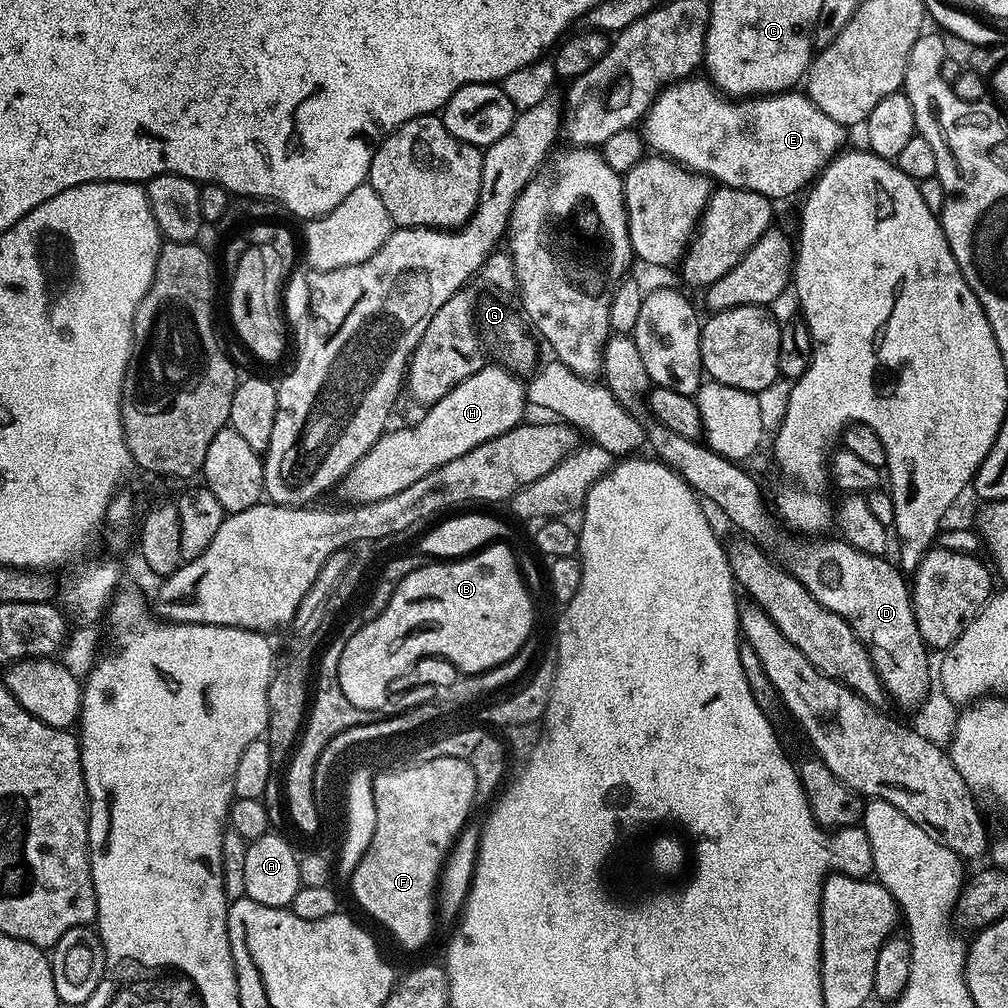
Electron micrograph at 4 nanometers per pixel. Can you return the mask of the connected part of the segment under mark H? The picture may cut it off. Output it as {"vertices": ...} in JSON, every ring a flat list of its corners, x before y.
{"vertices":[[504,366,480,368,473,376,454,386,437,404,431,405,413,428,393,427,385,431,372,449,349,470,347,483,352,483,357,501,390,498,390,494,414,486,418,478,430,474,438,466,462,458,462,454,474,450,479,444,515,428,525,419,524,406,525,385,512,372]]}

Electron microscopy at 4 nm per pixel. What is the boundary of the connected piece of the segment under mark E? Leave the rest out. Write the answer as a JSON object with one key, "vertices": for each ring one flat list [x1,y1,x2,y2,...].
{"vertices":[[696,79,677,80,660,89,643,117,642,136,653,153,703,174,717,185,745,188,779,202,783,196,792,196,800,187,803,189,844,146,845,125,822,114,803,91,785,90,775,94,756,94,751,98,729,98,711,79]]}

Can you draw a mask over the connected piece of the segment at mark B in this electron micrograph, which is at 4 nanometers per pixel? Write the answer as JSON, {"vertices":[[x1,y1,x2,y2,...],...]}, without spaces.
{"vertices":[[495,542,463,558,449,559,447,562,429,562,420,570,414,570,410,574,406,574,406,578,402,578,402,582,394,590,394,598,390,598,390,602,382,610,382,614,378,614,376,620,365,622,362,628,346,642,341,661,338,662,338,682,342,686,342,694,346,694,346,698,355,708,361,708,372,714,375,713,375,708,382,707,384,699,390,696,390,685,394,682,396,672,400,672,400,668,404,668,404,664,412,664,412,660,416,660,416,656,420,656,420,652,436,652,441,660,448,660,452,663,457,673,460,674,464,674,464,672,472,672,472,674,490,672,507,665,504,663,527,642,528,635,532,632,532,600,527,596,528,588,524,585,523,578,520,577,516,556,507,548,506,544]]}

